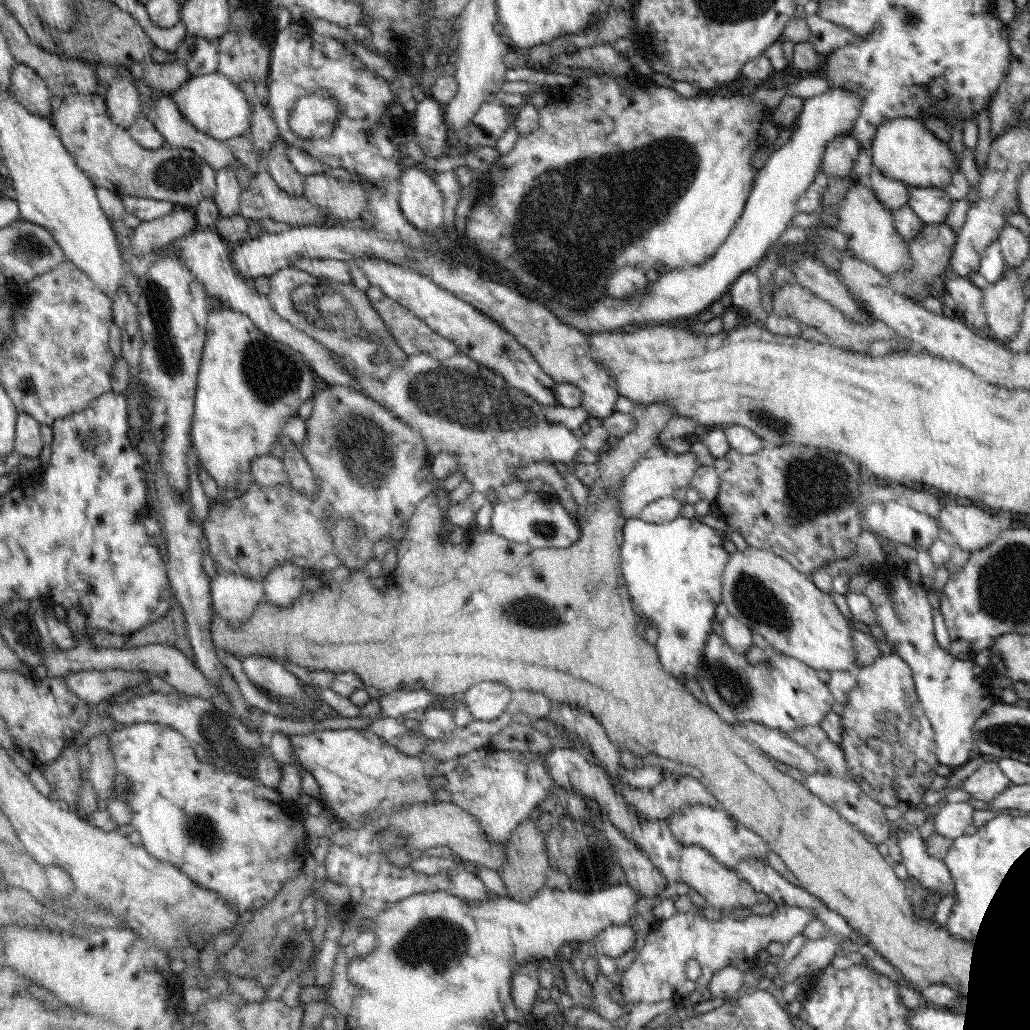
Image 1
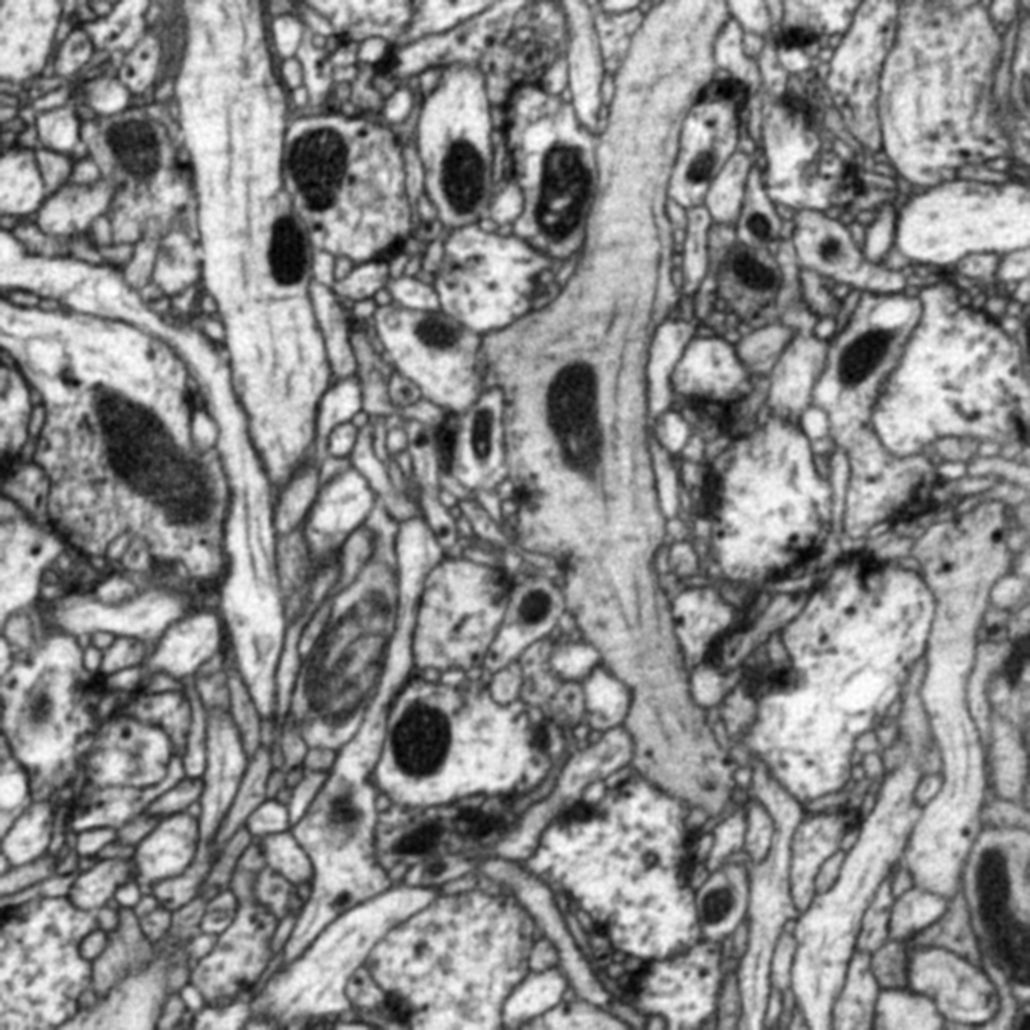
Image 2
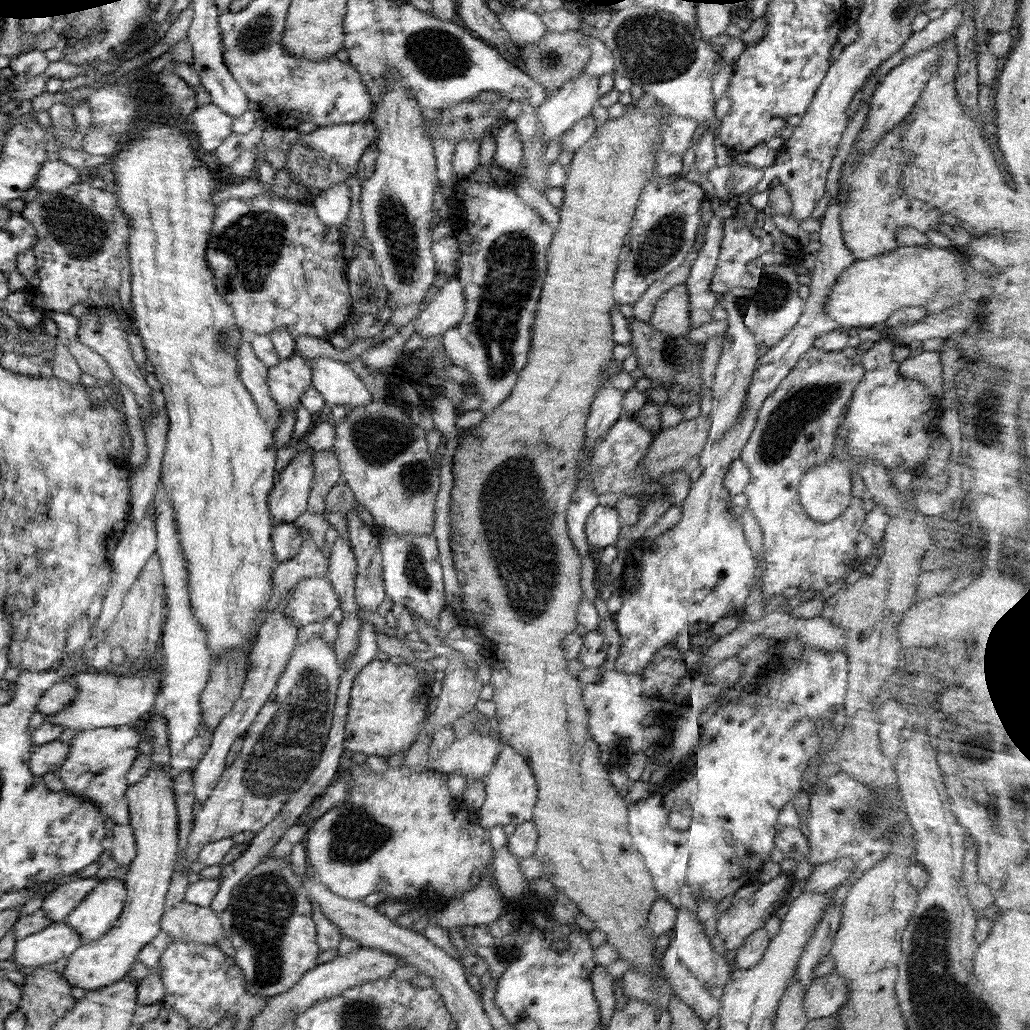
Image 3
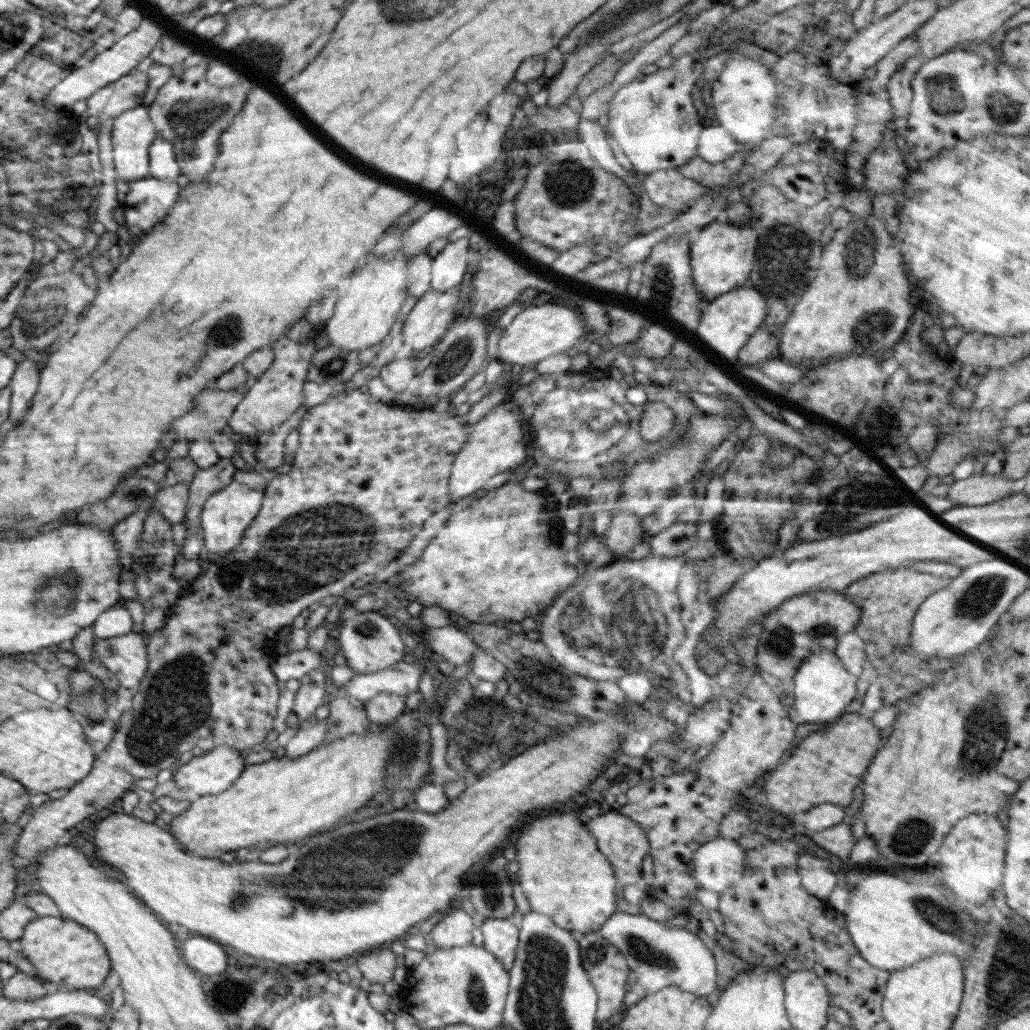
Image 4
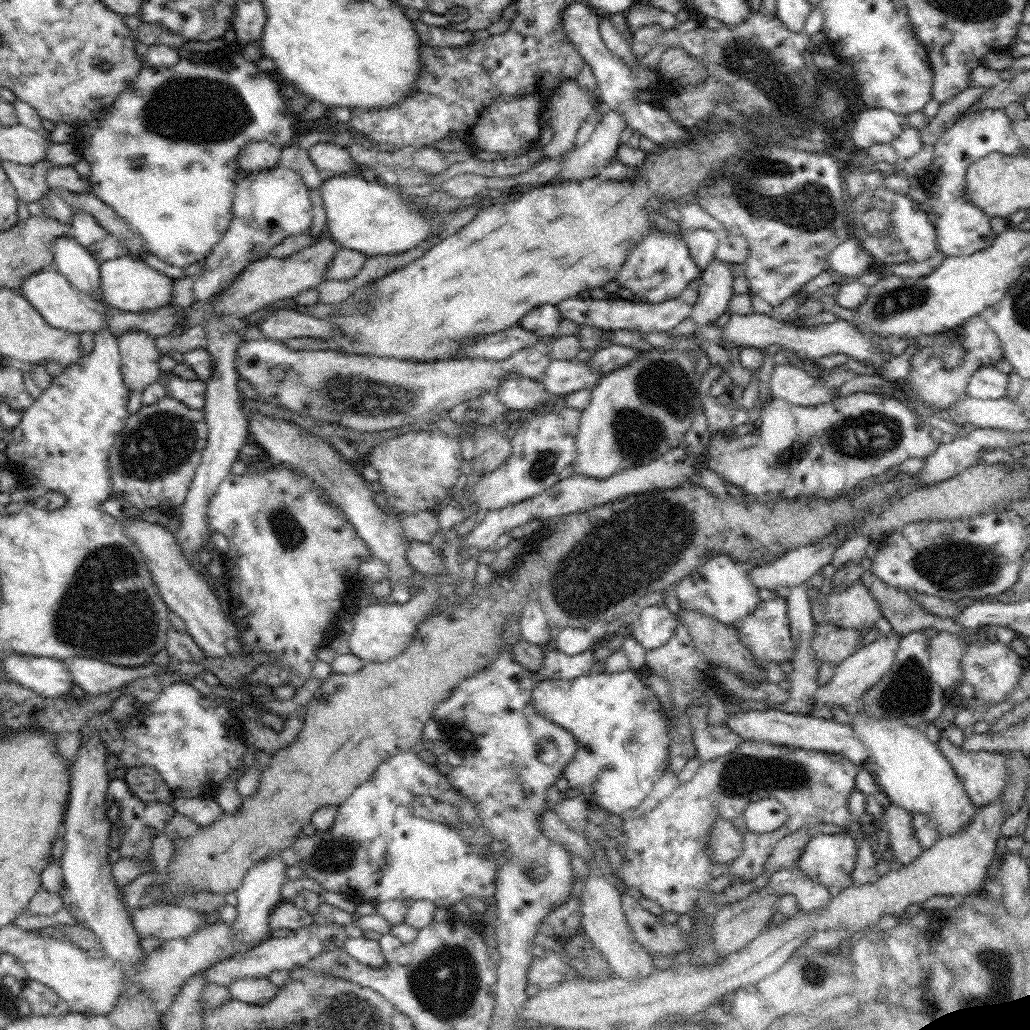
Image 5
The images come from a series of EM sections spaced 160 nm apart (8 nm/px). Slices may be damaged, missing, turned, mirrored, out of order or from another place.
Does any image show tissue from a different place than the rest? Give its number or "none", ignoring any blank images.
4

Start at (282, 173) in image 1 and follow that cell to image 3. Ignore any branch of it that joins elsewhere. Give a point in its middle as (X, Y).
(67, 897)

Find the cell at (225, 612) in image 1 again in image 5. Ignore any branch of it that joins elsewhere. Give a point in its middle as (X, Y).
(381, 631)

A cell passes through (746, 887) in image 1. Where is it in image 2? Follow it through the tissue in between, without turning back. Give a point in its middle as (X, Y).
(725, 200)

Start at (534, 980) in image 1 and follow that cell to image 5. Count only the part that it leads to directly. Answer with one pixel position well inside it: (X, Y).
(667, 859)

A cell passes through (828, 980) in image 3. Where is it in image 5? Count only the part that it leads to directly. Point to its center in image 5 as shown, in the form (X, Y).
(253, 991)

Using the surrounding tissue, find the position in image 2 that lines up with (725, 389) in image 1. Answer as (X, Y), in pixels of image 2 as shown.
(277, 289)

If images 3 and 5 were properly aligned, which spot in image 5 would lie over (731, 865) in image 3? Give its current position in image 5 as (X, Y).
(363, 873)

